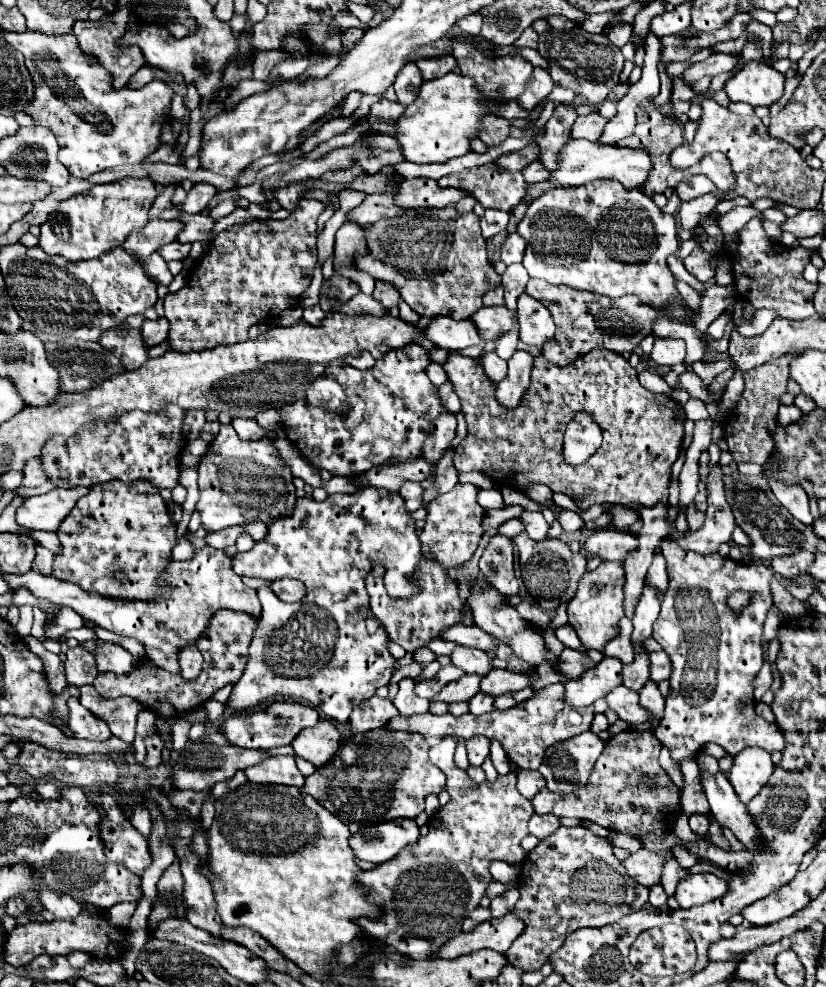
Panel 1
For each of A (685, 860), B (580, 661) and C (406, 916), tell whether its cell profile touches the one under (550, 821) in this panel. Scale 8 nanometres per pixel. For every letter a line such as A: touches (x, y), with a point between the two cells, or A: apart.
A: apart
B: apart
C: touches (528, 822)

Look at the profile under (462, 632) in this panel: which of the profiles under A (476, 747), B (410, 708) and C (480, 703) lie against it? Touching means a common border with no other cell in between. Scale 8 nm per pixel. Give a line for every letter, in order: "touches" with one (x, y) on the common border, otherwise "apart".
A: apart
B: apart
C: apart

